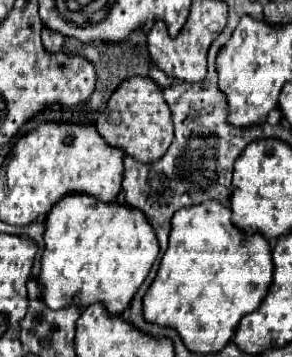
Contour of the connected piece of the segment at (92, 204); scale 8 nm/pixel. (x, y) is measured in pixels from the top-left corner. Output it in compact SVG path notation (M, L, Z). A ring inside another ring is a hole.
M65 194L49 212L45 226L45 252L39 282L43 286L43 300L53 310L65 308L69 304L83 308L101 300L111 314L121 314L147 278L159 254L155 230L139 208L131 208L119 202L101 202L89 194Z

